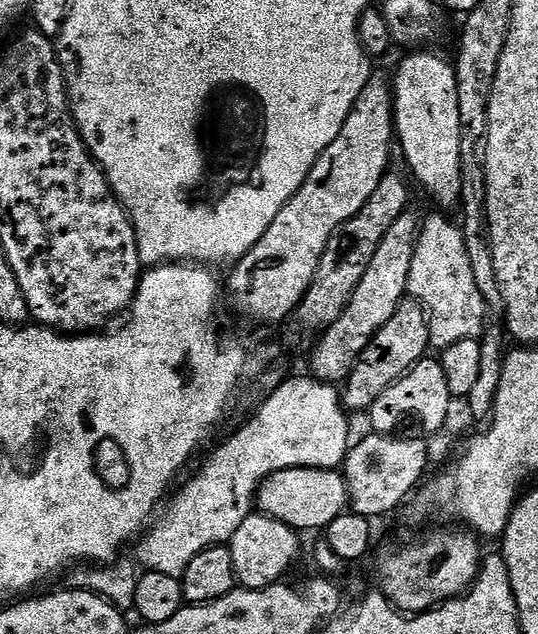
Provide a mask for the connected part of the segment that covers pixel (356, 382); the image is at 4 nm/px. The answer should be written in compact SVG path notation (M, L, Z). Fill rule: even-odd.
M414 298L403 299L396 313L392 313L392 321L388 321L388 325L384 325L374 334L374 339L359 357L358 364L344 380L341 398L345 410L350 413L369 412L370 406L380 397L380 393L384 393L384 389L388 389L400 377L409 373L419 361L427 358L431 347L426 308Z

